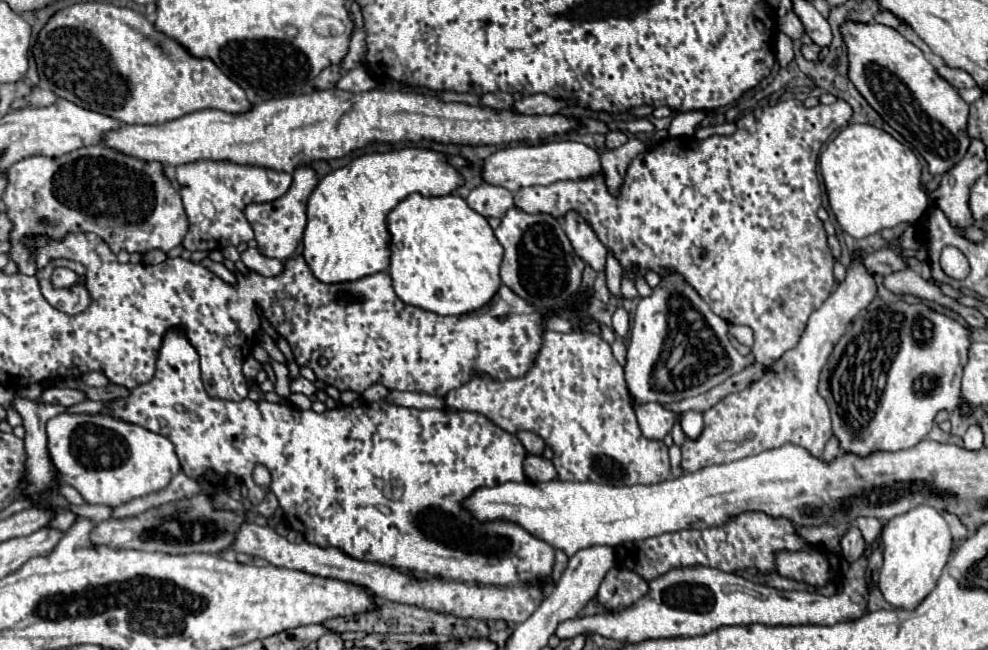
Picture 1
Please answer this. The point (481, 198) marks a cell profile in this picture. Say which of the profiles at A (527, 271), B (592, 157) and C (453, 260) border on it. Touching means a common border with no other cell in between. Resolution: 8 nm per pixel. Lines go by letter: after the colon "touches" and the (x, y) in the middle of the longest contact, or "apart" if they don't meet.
A: touches (506, 211)
B: touches (499, 185)
C: touches (474, 210)

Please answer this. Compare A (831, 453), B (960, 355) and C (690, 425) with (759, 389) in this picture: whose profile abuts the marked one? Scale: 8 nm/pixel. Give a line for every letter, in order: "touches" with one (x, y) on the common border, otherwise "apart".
A: touches (824, 447)
B: touches (828, 358)
C: touches (700, 432)

